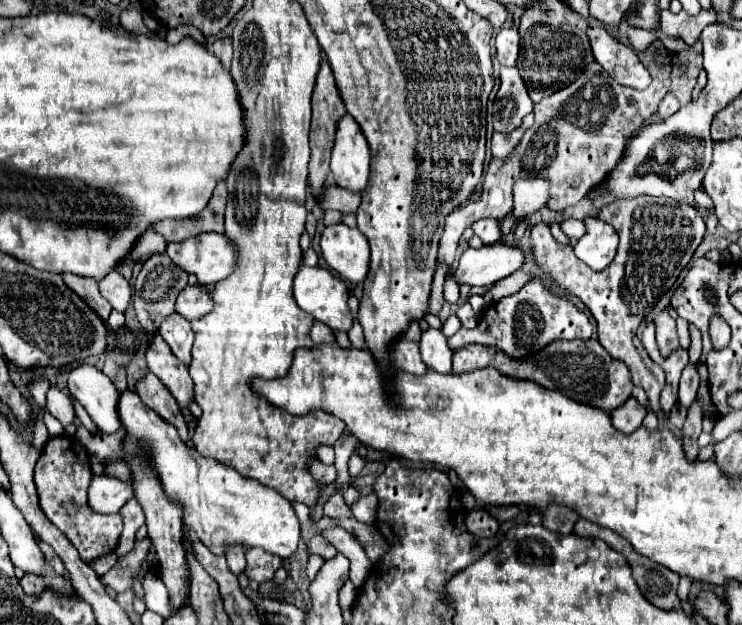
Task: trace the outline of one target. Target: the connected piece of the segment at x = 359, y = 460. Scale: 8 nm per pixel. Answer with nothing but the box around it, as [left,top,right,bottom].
[348,444,366,478]

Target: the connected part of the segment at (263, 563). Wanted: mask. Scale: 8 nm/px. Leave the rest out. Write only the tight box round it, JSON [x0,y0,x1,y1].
[246,548,282,584]

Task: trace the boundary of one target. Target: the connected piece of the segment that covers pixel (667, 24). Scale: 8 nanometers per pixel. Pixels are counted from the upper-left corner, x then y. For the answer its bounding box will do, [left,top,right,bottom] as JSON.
[660,9,717,45]

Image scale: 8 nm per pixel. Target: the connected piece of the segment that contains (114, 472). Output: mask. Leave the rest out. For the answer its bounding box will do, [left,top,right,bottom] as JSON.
[104,460,132,484]

